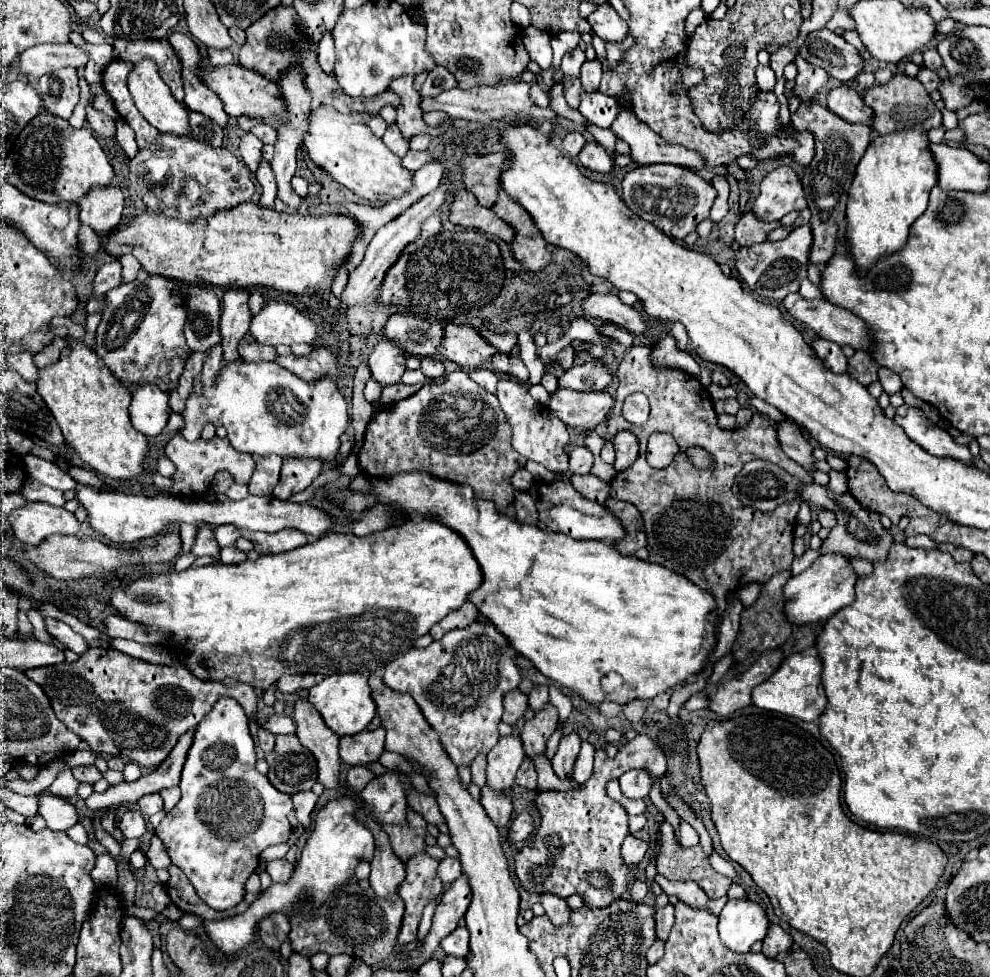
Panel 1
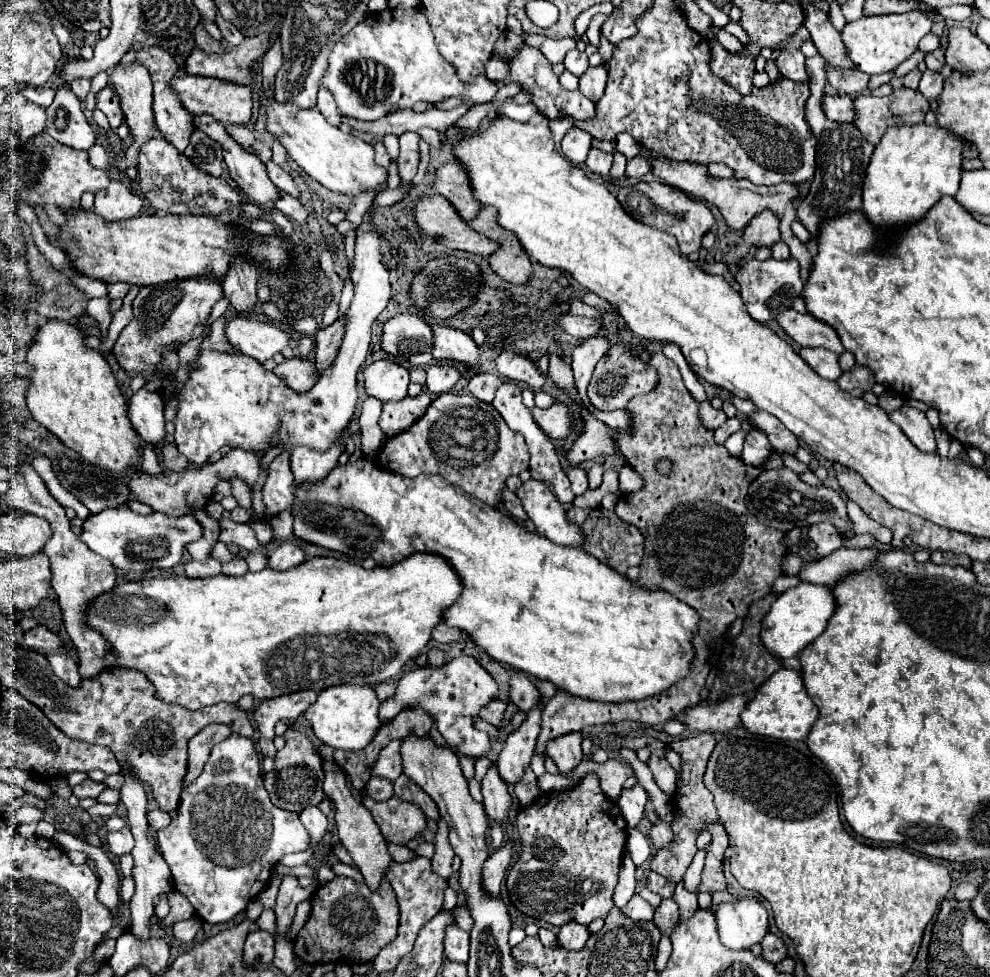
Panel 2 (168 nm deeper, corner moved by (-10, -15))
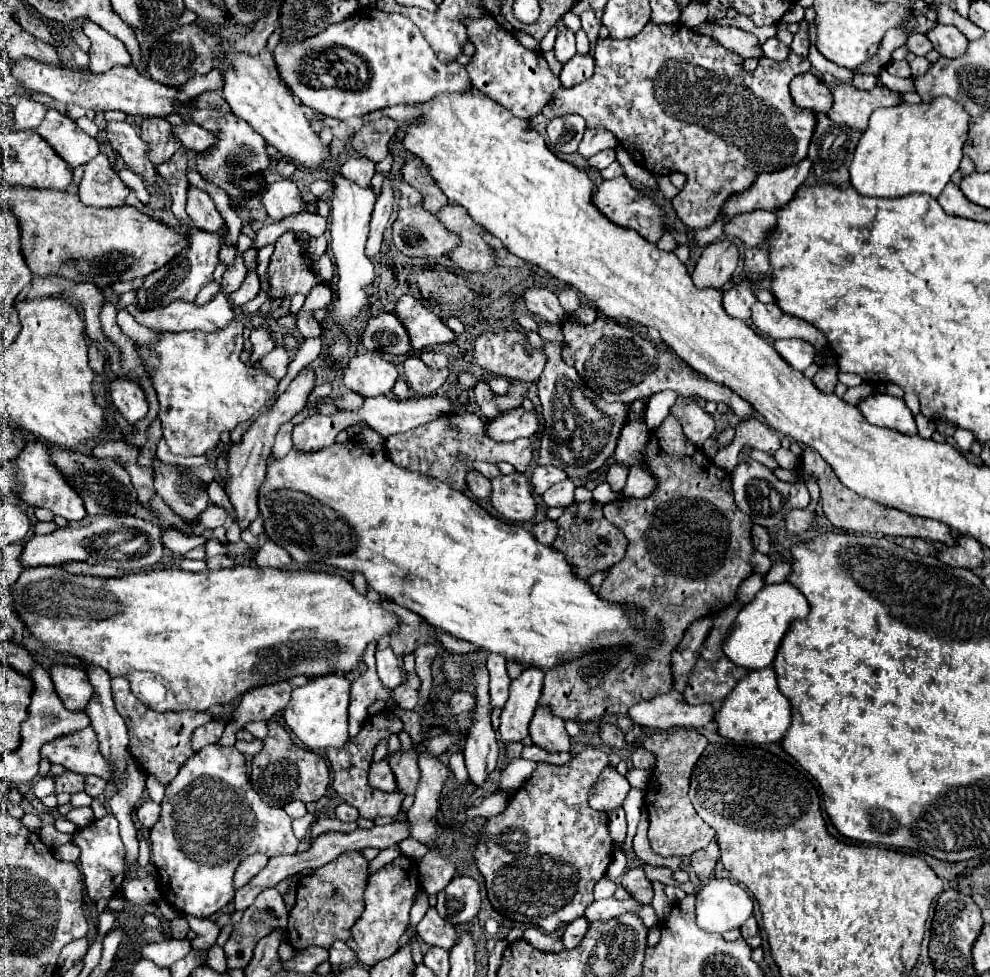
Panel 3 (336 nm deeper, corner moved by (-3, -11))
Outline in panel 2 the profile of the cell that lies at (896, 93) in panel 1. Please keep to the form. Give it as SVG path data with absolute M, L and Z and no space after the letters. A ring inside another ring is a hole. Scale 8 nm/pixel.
M897 88L885 98L873 98L873 96L861 94L861 96L853 98L853 104L855 104L853 124L859 128L859 132L865 136L865 140L869 140L871 144L879 144L887 126L893 126L893 124L921 124L923 118L925 118L925 112L929 110L927 98L919 90L909 90L909 88Z

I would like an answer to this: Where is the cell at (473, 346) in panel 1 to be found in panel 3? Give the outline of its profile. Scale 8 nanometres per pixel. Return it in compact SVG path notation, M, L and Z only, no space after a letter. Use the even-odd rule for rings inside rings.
M402 296L394 312L404 322L412 338L414 352L422 352L428 346L448 344L456 340L456 334L444 324L444 320L424 308L414 296Z

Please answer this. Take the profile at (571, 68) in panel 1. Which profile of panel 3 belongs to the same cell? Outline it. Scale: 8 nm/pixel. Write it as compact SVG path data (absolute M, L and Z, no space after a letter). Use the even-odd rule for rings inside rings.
M566 30L564 34L556 36L554 54L556 54L556 60L560 64L566 64L572 56L576 56L576 44L574 44L574 32L572 30Z

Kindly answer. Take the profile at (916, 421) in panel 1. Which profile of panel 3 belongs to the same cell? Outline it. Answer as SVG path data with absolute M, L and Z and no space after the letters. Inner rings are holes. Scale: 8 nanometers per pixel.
M874 394L874 396L868 396L866 400L862 400L858 404L858 408L870 424L898 430L908 436L918 434L914 414L910 412L910 408L906 406L906 402L902 398L888 396L888 394Z

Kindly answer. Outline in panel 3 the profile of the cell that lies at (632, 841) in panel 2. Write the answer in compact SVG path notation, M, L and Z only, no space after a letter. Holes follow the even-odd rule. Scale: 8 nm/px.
M616 850L616 852L614 852L614 856L612 856L612 862L610 862L610 866L608 866L608 872L606 872L606 874L608 874L612 880L620 882L622 874L626 872L626 866L628 866L628 856L626 856L622 850Z

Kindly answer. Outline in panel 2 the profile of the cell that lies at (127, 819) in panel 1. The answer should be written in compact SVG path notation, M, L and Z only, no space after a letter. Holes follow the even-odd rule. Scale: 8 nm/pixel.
M125 826L117 832L109 832L105 838L103 838L103 848L113 856L113 858L121 858L123 854L129 854L133 850L133 836L131 836L131 830Z

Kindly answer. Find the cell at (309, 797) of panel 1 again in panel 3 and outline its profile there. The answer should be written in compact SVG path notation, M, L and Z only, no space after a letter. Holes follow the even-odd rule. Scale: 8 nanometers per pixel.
M294 800L294 802L286 804L284 810L288 812L290 818L302 818L302 816L306 816L306 804L302 800Z

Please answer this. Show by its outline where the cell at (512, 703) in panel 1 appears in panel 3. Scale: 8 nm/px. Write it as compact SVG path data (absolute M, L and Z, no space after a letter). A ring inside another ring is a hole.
M456 692L450 700L450 710L452 714L460 714L464 710L472 712L472 708L476 708L476 696L470 692Z

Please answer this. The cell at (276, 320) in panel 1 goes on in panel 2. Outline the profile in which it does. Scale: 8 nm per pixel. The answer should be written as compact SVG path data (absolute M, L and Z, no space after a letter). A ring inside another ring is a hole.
M229 316L225 320L225 338L235 350L261 364L291 344L289 330L243 316Z

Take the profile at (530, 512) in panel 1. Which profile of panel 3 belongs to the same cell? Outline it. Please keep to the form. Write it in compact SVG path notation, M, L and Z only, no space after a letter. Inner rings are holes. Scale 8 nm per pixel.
M470 472L468 474L468 486L470 486L470 492L480 498L480 500L490 500L492 496L492 484L488 478L484 478L480 472Z

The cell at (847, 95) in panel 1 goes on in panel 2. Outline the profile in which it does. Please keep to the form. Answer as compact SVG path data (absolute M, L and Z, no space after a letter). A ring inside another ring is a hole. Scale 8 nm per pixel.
M825 94L821 106L827 118L835 122L851 122L855 118L853 100L847 94Z

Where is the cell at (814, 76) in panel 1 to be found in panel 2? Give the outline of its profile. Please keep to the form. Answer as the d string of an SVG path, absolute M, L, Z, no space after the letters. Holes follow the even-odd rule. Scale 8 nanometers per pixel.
M791 46L779 48L779 56L775 58L775 64L783 76L791 80L807 80L805 56L801 54L801 50L791 48Z

